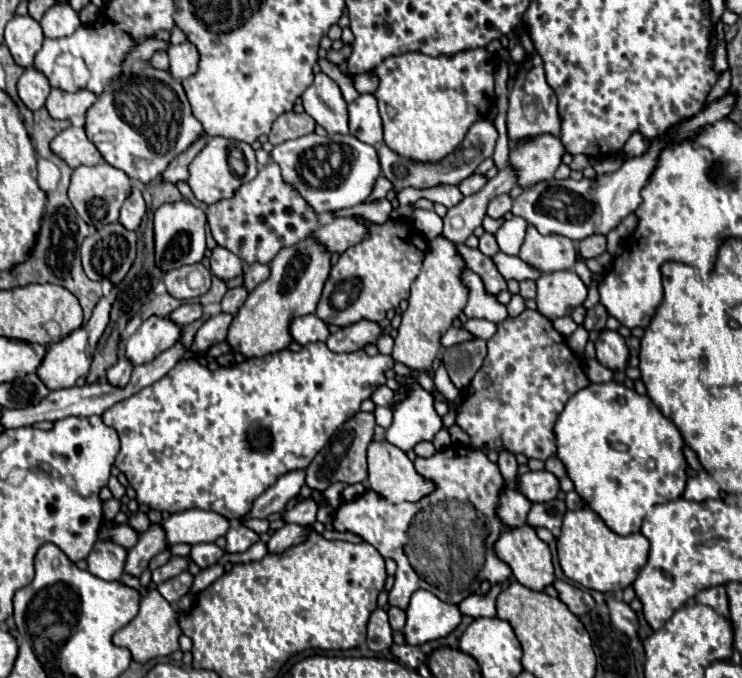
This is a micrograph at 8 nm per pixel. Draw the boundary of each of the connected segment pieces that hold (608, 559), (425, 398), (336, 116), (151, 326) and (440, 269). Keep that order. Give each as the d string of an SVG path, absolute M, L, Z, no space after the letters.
M591 508L569 510L563 518L561 536L557 538L557 554L559 564L567 578L575 580L577 584L597 590L597 592L617 592L633 584L639 568L647 562L649 542L643 534L629 534L619 536L595 514Z
M399 378L399 388L395 390L395 396L393 396L393 402L391 402L391 404L395 404L395 408L391 408L393 410L393 422L387 428L385 438L391 444L395 444L397 448L401 448L403 452L413 450L415 444L419 444L423 440L433 440L433 436L443 426L441 416L433 408L433 402L435 402L433 394L427 392L419 382L407 384L407 378Z
M323 72L315 74L313 84L303 92L305 112L329 134L349 134L347 102L339 86Z
M149 318L141 328L127 340L125 354L133 366L155 360L157 354L171 348L181 338L181 330L169 318Z
M437 236L429 242L429 250L425 254L419 276L411 284L409 308L403 312L403 320L399 326L399 334L395 338L393 358L395 362L403 362L417 370L427 370L441 350L441 336L451 326L453 318L461 314L467 304L467 286L461 280L465 272L463 258L459 256L457 244L449 242L445 236Z

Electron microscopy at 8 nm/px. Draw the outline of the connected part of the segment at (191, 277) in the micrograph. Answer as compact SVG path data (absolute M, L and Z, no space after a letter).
M199 262L183 268L175 268L163 276L167 292L179 300L199 298L211 286L211 272Z

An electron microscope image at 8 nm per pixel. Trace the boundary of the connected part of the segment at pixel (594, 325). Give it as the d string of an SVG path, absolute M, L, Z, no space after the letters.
M599 302L597 306L593 306L591 310L587 310L587 318L583 322L583 326L587 330L603 330L605 328L605 320L607 320L607 310L603 308L603 304Z

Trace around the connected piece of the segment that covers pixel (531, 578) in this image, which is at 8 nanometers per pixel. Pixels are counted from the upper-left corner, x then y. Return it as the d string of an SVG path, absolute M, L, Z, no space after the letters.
M519 526L497 540L497 556L507 562L513 576L529 590L545 590L555 582L549 546L531 526Z

